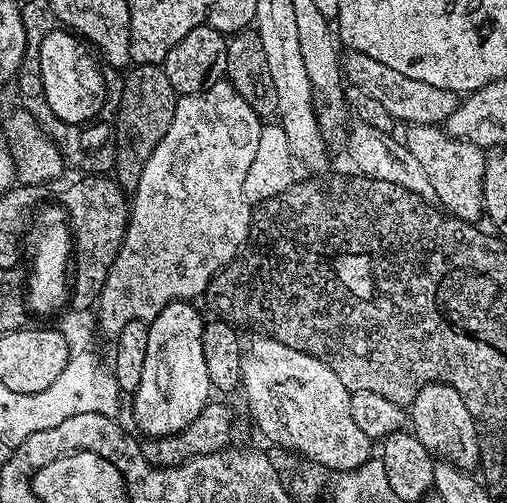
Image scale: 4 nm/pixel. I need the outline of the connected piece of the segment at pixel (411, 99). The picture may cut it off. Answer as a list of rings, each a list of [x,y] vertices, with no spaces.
[[[350,51],[345,54],[344,77],[350,85],[369,89],[371,93],[383,98],[395,122],[406,121],[407,126],[441,126],[448,119],[448,115],[458,110],[460,104],[459,94],[444,91],[444,87],[432,87],[432,83],[420,83],[420,79],[408,79],[408,75],[400,75],[400,71],[392,71],[392,67],[384,67],[384,63],[363,53]]]

